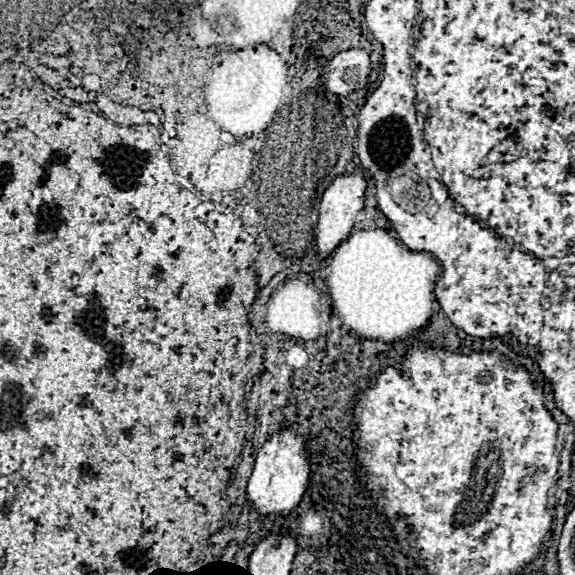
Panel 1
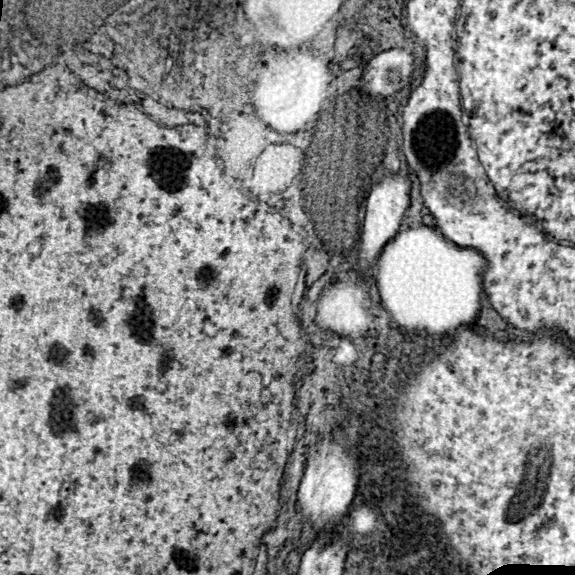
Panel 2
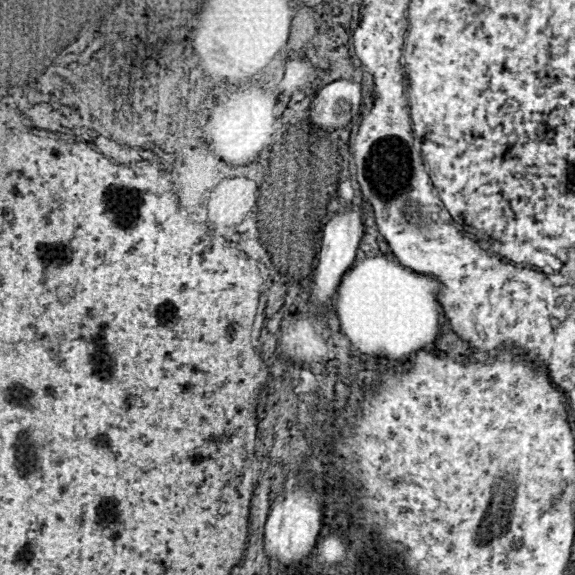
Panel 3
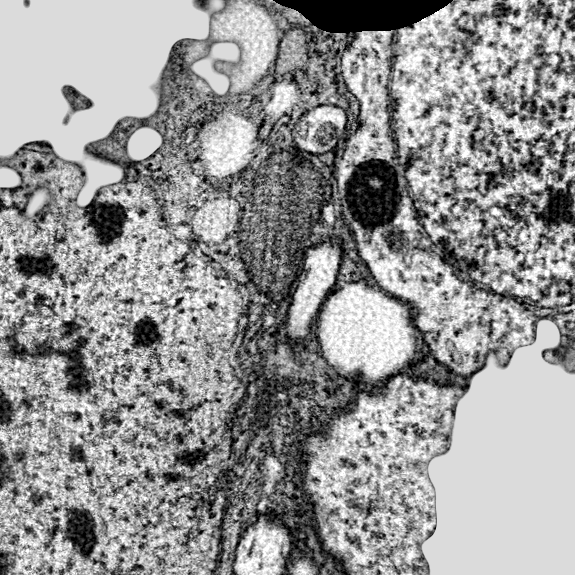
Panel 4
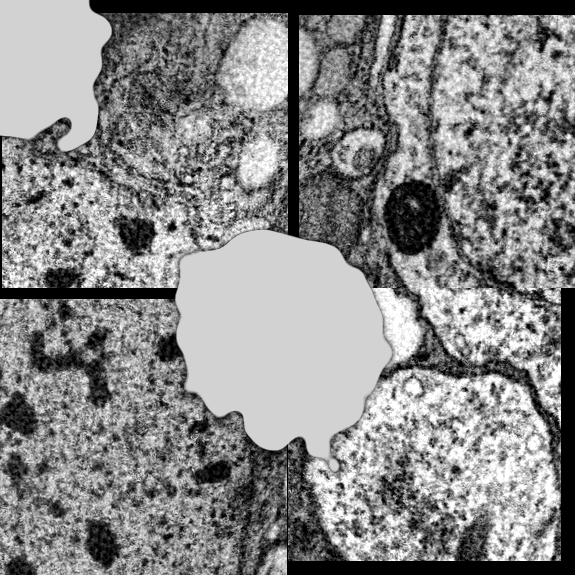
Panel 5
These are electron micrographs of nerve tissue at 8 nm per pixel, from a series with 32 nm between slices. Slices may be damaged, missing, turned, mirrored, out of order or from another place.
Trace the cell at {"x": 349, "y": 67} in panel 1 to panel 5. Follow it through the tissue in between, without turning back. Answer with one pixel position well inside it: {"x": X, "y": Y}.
{"x": 357, "y": 156}

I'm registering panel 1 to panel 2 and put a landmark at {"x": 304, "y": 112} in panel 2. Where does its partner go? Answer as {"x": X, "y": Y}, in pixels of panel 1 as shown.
{"x": 259, "y": 113}

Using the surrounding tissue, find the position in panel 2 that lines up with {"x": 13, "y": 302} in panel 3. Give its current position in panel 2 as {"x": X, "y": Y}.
{"x": 55, "y": 260}

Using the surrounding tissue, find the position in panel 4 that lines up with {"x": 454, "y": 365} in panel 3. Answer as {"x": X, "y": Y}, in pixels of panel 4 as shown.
{"x": 431, "y": 392}

